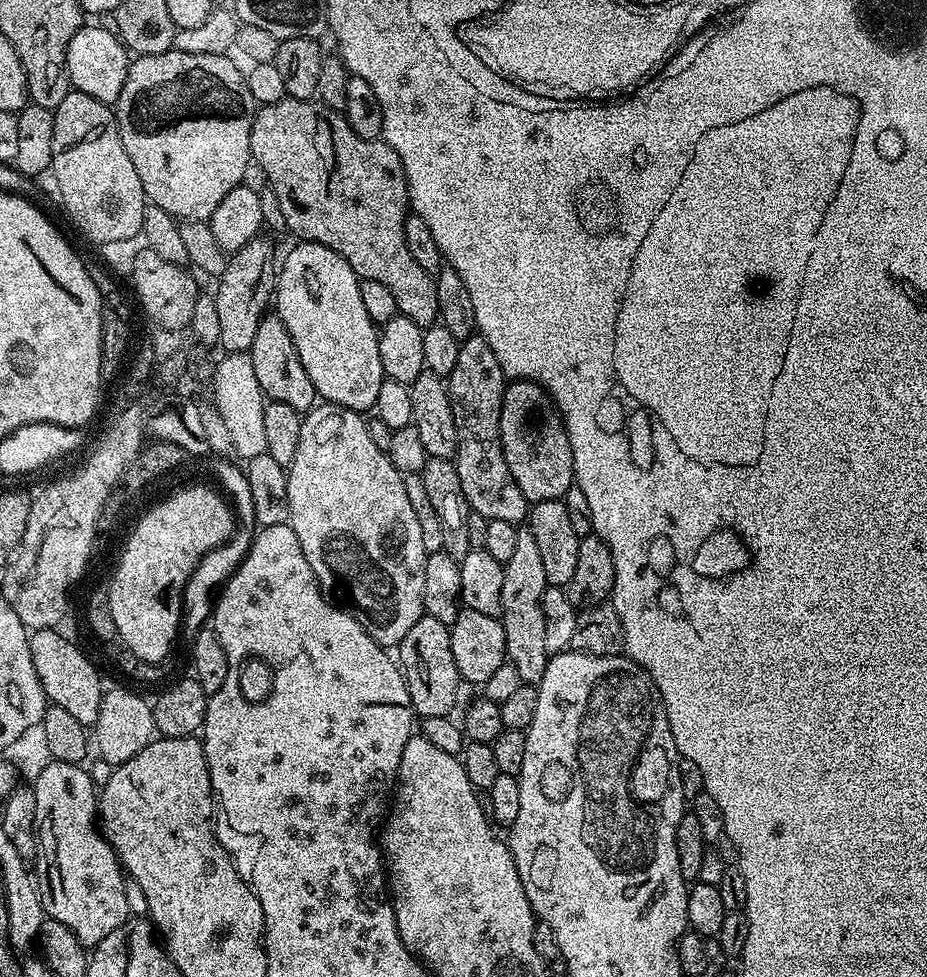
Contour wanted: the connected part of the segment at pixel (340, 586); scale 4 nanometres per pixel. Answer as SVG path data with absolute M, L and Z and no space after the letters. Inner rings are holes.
M317 403L300 421L298 450L294 462L287 465L289 516L294 534L302 545L302 554L314 570L320 591L339 602L370 638L379 644L396 646L410 626L425 615L422 594L425 550L418 514L410 506L404 476L389 462L388 453L378 450L368 433L365 417L337 404Z

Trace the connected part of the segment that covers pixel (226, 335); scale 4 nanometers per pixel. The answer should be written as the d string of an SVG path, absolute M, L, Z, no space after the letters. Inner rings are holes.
M265 238L251 240L246 246L242 246L236 252L228 256L226 270L218 278L220 284L214 289L216 305L218 306L218 337L219 347L224 347L225 353L248 352L254 342L254 334L258 334L258 326L263 322L270 305L274 300L274 289L278 275L277 265L272 265L272 244Z

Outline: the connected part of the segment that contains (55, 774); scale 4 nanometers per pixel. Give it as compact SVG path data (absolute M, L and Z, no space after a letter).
M58 760L34 779L39 843L56 840L53 852L41 851L35 857L34 868L36 864L35 871L44 879L38 887L45 913L70 926L84 945L94 946L128 921L130 913L123 885L126 873L98 827L98 788L84 770L79 764Z

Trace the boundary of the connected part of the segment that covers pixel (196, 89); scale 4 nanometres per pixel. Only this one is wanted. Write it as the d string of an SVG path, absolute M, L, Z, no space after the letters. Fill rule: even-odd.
M167 51L152 52L137 60L135 57L129 63L122 94L114 105L116 125L122 146L126 146L126 154L130 154L134 170L138 170L138 178L142 178L145 197L177 221L208 222L214 210L218 210L218 202L222 202L230 190L245 183L244 175L252 160L250 130L254 112L246 95L245 77L228 61L227 55Z

